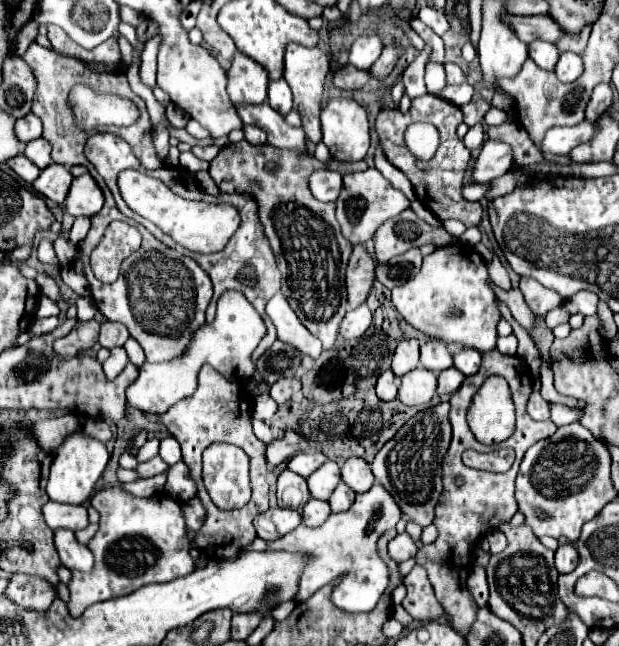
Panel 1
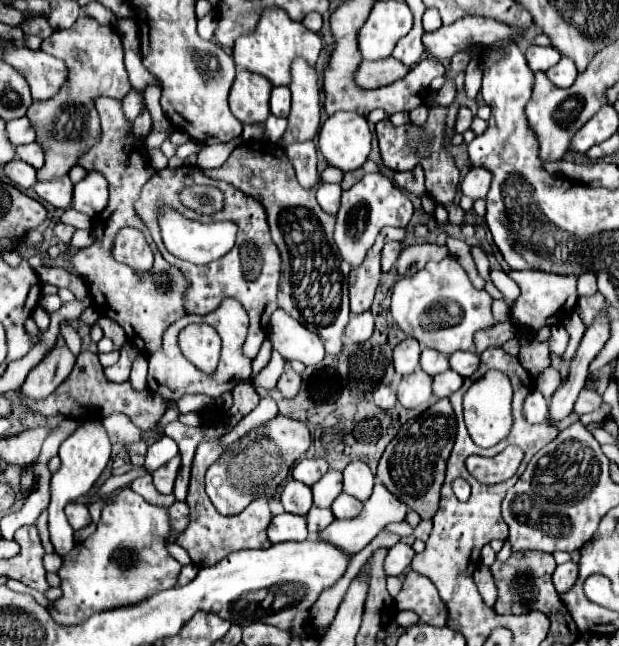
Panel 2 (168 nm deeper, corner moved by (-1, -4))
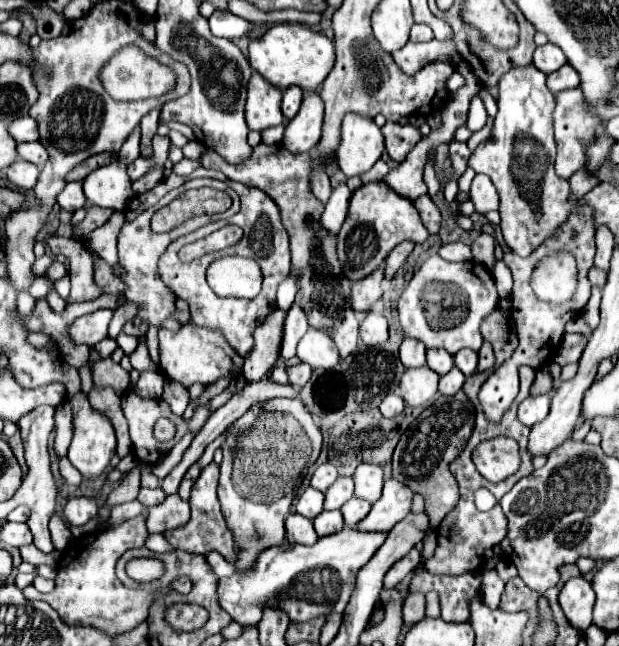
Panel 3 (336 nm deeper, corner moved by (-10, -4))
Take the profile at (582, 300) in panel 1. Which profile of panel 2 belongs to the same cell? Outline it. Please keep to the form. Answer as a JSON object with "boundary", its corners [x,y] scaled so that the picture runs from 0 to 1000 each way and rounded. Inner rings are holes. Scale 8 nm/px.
{"boundary":[[[942,421],[942,427],[935,427],[935,440],[932,440],[935,458],[955,458],[964,452],[964,437],[961,437],[961,421]]]}

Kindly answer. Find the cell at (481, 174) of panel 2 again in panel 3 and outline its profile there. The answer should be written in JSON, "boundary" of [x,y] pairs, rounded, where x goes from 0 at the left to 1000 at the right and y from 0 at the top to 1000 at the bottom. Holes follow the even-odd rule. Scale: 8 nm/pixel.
{"boundary":[[[769,269],[759,291],[759,310],[769,319],[769,328],[785,331],[792,325],[805,325],[805,297],[795,288],[795,279],[785,269]]]}

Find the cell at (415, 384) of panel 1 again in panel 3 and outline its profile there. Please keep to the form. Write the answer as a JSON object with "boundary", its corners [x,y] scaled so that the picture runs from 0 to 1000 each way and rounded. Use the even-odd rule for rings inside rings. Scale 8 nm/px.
{"boundary":[[[691,567],[656,573],[646,588],[653,622],[659,628],[682,628],[695,622],[708,610],[708,588],[711,582]]]}

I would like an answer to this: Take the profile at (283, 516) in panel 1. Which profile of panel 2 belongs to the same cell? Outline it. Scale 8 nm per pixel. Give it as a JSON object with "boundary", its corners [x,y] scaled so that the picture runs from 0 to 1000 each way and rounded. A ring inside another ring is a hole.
{"boundary":[[[451,796],[438,805],[431,817],[438,839],[467,839],[467,836],[496,836],[496,811],[489,799]]]}

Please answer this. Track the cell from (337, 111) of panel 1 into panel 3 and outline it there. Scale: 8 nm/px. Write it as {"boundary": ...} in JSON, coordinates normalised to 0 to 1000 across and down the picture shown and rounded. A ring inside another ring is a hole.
{"boundary":[[[572,173],[556,180],[553,217],[543,229],[543,251],[562,276],[595,266],[617,241],[617,232],[620,211],[601,183]]]}

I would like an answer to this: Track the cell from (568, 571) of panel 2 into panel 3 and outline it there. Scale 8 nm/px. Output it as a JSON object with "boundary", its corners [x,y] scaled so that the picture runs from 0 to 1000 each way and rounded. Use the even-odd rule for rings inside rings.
{"boundary":[[[943,892],[921,895],[905,913],[905,938],[927,966],[927,972],[947,975],[956,966],[956,941],[960,941],[960,913]]]}

